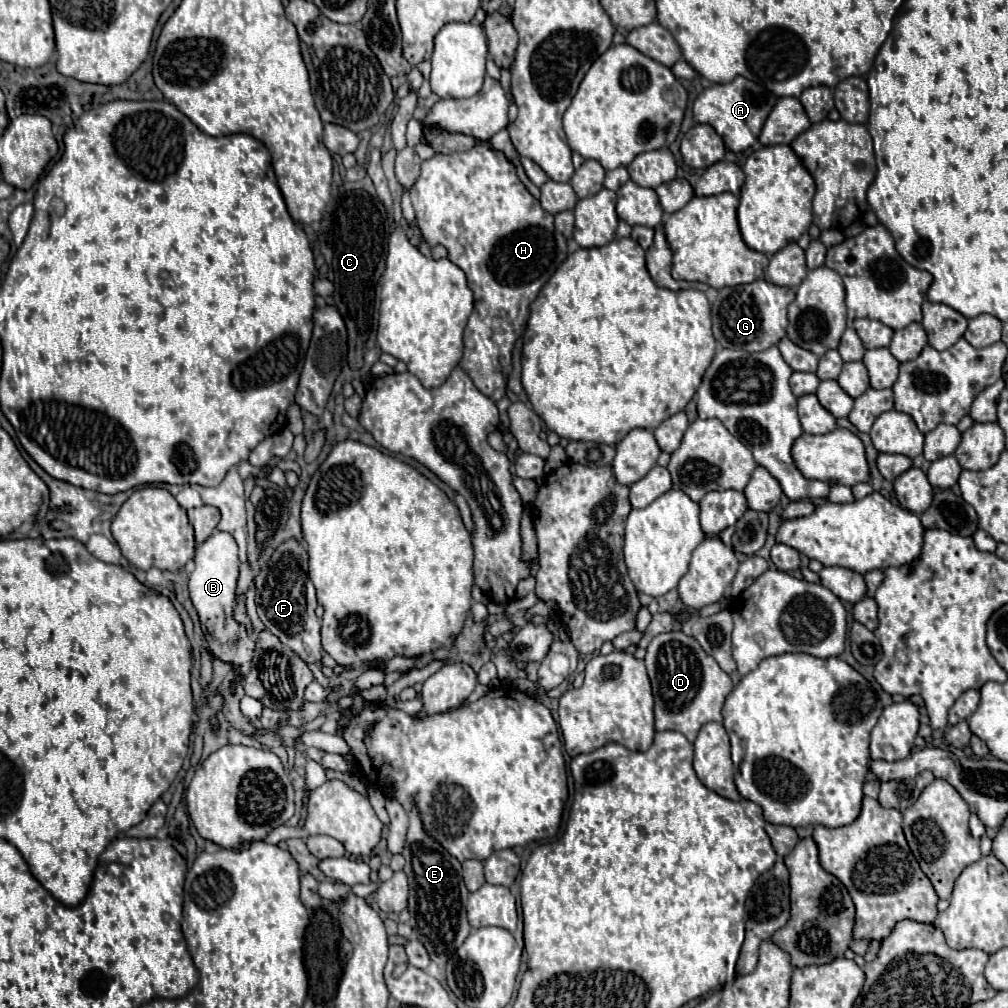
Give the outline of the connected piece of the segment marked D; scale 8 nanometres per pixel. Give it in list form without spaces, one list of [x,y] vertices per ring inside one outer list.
[[[669,631],[657,635],[647,647],[645,665],[655,697],[657,731],[679,731],[689,741],[693,741],[703,723],[723,721],[721,709],[725,697],[733,689],[733,681],[717,665],[717,661],[701,649],[695,637],[689,637],[683,631]]]

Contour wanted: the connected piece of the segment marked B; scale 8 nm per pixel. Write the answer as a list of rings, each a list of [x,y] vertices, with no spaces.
[[[215,529],[207,541],[197,545],[193,561],[195,561],[195,571],[189,575],[189,595],[199,617],[203,617],[207,631],[211,633],[211,639],[209,639],[211,653],[223,661],[231,661],[239,665],[237,673],[245,675],[251,669],[251,653],[255,643],[253,639],[249,639],[245,629],[237,625],[233,619],[235,587],[239,577],[237,543],[233,541],[233,537],[229,537],[229,533]]]

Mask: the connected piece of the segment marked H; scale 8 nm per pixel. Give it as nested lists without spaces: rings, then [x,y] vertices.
[[[477,141],[477,145],[465,153],[435,155],[433,159],[423,161],[421,175],[411,187],[411,201],[417,227],[421,229],[427,245],[431,249],[437,245],[447,249],[449,261],[465,271],[467,283],[475,295],[475,309],[465,327],[465,353],[459,361],[459,367],[471,377],[481,393],[493,401],[499,401],[507,391],[511,351],[527,327],[529,305],[535,301],[541,287],[549,281],[557,267],[565,261],[567,239],[555,231],[553,215],[547,213],[525,189],[515,173],[515,167],[505,159],[503,153],[493,151],[487,141]]]

